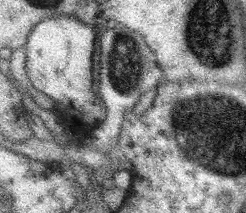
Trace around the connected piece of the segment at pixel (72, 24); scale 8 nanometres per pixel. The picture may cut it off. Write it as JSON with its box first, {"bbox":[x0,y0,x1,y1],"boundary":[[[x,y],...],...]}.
{"bbox":[24,16,106,131],"boundary":[[[55,16],[33,25],[24,46],[24,69],[29,83],[53,103],[56,102],[59,121],[65,119],[73,131],[89,131],[106,117],[101,97],[93,93],[91,79],[91,55],[96,31],[96,26],[85,24],[77,18]]]}

